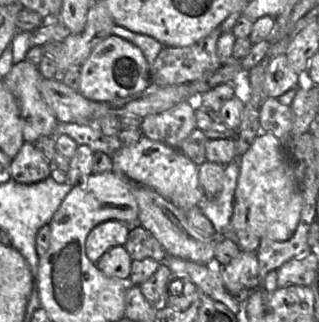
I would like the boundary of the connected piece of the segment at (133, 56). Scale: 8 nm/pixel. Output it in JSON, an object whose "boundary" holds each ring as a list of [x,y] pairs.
{"boundary":[[[110,35],[98,43],[80,66],[78,92],[96,102],[108,102],[143,91],[150,84],[150,66],[142,51],[131,42]]]}

